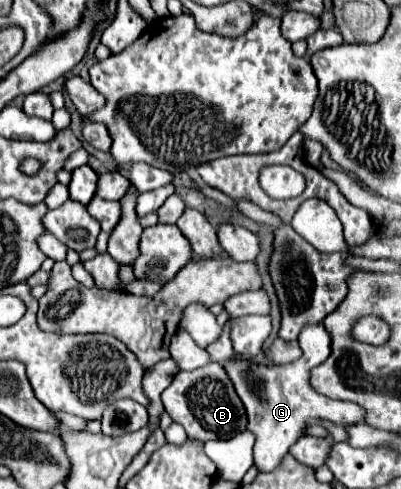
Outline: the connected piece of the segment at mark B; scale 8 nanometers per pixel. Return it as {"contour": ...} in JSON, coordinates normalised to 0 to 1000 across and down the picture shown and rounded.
{"contour":[[[546,742],[506,746],[486,759],[446,759],[431,783],[401,808],[411,840],[426,857],[461,873],[471,894],[526,902],[526,898],[576,898],[591,885],[611,881],[616,849],[606,824],[596,820],[561,755]]]}

